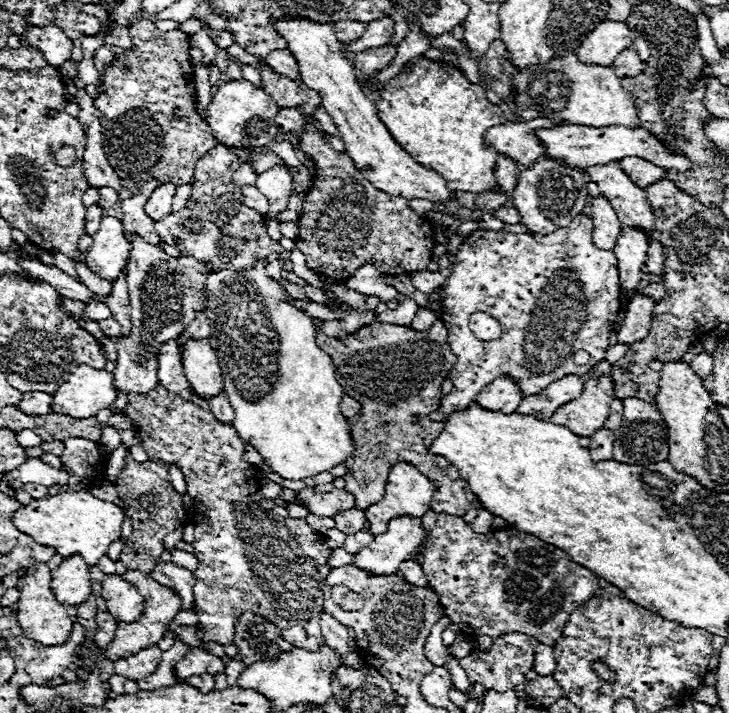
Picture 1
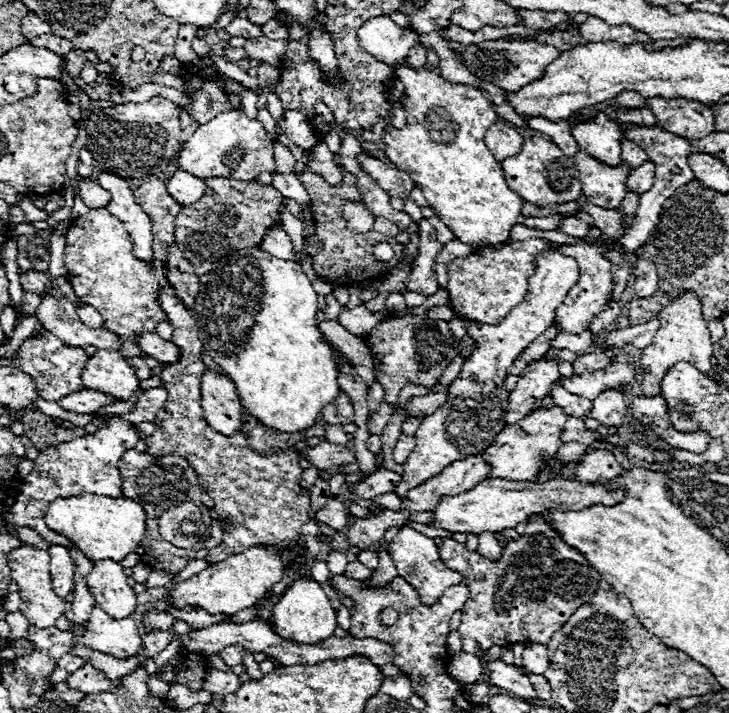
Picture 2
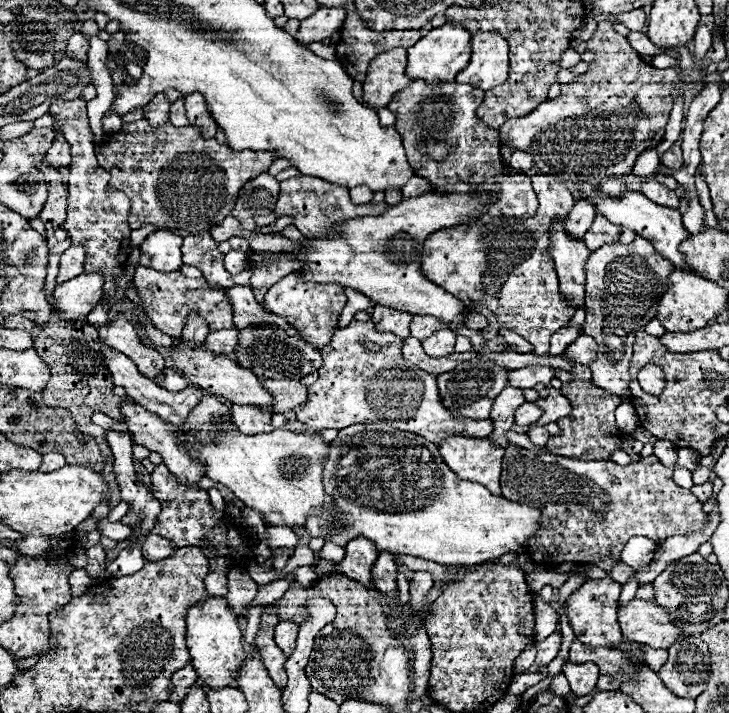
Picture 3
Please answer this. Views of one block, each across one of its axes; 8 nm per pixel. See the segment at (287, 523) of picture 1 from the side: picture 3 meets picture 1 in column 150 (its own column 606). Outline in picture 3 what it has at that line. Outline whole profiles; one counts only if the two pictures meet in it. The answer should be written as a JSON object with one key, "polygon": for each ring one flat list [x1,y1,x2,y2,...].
{"polygon":[[572,362,572,382,562,384,562,396,566,396,572,404,572,412,566,418,556,420,560,426,558,436,548,438,548,450,552,454,580,458,580,460,610,460,610,456,622,450,622,432,616,428,616,408,622,404,620,396,604,392,592,384,592,372,588,366]]}

